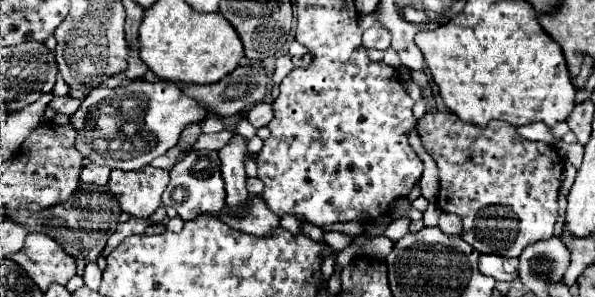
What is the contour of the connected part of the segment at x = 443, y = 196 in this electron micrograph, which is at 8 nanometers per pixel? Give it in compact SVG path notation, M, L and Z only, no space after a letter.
M440 111L434 117L426 113L416 131L440 171L438 207L462 219L462 239L478 253L520 257L524 247L554 235L564 163L552 145L524 139L506 121L478 127Z

